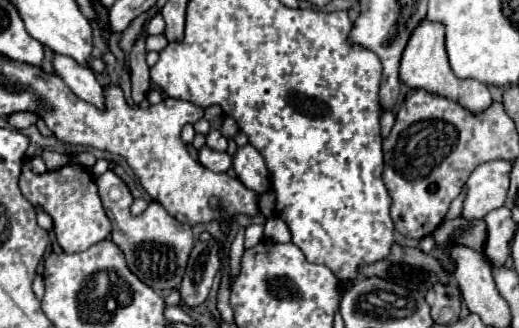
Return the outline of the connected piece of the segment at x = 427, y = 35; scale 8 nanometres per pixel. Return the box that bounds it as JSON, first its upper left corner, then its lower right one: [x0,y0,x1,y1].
[399,19,493,113]

